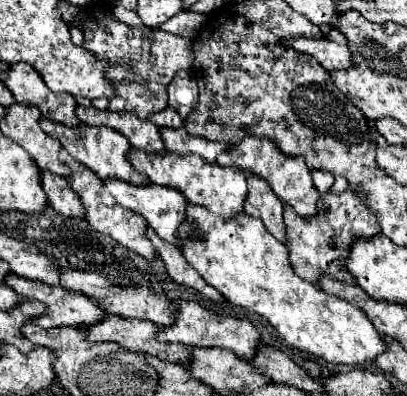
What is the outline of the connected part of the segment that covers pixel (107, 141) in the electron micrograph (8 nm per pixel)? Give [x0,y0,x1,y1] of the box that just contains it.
[39,117,147,185]

